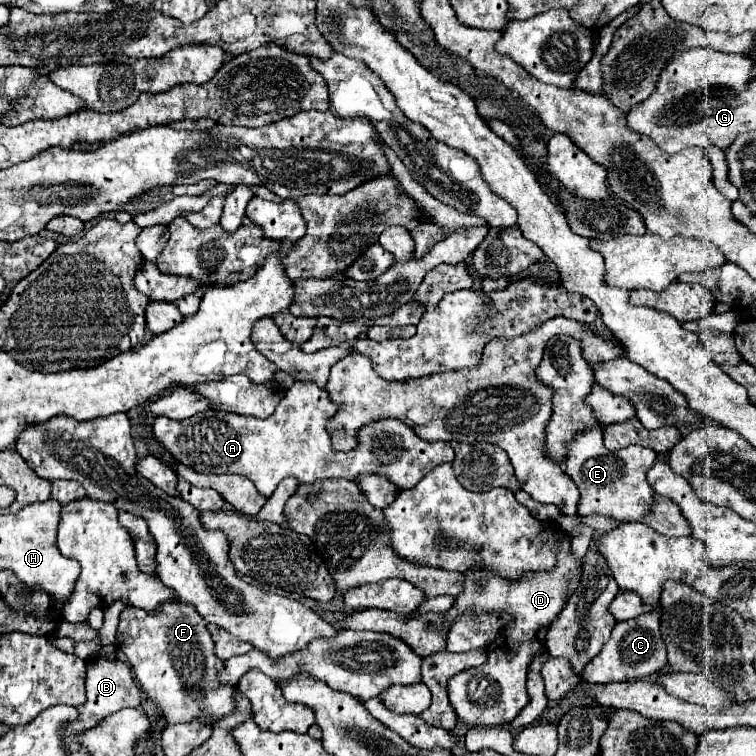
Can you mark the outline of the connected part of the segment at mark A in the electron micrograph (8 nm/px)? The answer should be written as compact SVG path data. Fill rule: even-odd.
M296 381L278 403L276 411L268 419L242 417L228 411L204 411L184 421L172 421L168 417L156 417L154 437L186 467L198 473L234 473L248 477L262 497L272 497L278 483L294 475L300 483L314 483L318 479L350 479L360 473L386 475L398 489L410 489L420 483L434 467L450 463L454 449L444 443L422 441L396 419L384 419L366 425L358 433L358 447L340 453L332 449L326 421L336 413L336 405L328 399L328 393L310 381Z

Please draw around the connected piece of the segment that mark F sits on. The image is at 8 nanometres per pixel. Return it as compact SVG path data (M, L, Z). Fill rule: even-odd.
M172 599L152 613L126 607L120 613L116 645L128 657L142 691L170 723L188 723L192 719L214 723L232 713L234 687L218 685L218 673L224 669L224 663L214 657L214 643L206 621L194 605Z

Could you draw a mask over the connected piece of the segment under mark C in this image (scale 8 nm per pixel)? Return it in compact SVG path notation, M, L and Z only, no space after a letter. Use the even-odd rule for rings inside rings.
M658 611L640 615L630 621L616 623L612 629L610 639L602 647L602 651L586 663L584 667L584 681L588 683L614 683L614 681L638 681L650 677L664 669L668 663L666 659L666 645L660 635L660 615Z

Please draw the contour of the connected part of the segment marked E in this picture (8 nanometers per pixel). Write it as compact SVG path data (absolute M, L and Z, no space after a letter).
M594 425L588 431L576 433L568 443L566 473L580 489L578 515L600 513L618 521L638 521L644 517L654 501L654 489L646 481L648 469L656 463L656 453L648 447L630 445L620 451L610 451L602 443L602 427Z

